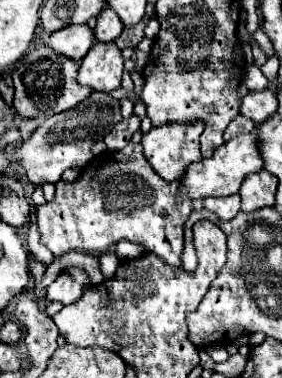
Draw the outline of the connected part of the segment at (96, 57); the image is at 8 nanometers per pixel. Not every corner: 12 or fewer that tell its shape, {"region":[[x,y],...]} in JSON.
{"region":[[95,43],[77,81],[111,93],[121,85],[123,57],[115,43]]}

